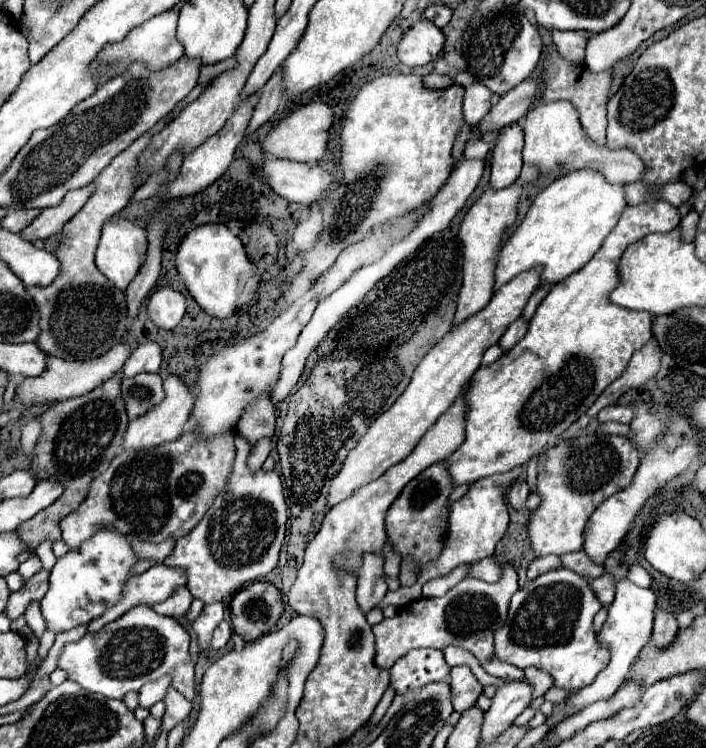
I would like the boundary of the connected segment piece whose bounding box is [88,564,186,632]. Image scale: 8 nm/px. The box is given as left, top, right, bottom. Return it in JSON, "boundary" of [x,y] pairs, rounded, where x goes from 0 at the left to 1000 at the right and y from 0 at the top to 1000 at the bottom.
{"boundary":[[[221,754],[210,765],[198,770],[187,770],[184,778],[178,781],[176,799],[164,810],[159,810],[144,826],[136,826],[133,832],[127,832],[125,845],[139,845],[144,837],[150,837],[153,832],[161,832],[190,810],[198,810],[198,807],[218,810],[241,799],[241,794],[261,778],[263,778],[263,770],[258,767],[258,762],[246,762],[232,754]]]}

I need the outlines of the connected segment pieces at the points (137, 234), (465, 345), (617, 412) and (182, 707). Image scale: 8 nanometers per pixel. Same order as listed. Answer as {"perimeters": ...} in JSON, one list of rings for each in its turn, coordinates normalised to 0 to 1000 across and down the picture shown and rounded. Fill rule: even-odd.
{"perimeters":[[[[156,291],[144,305],[144,318],[136,337],[136,356],[167,388],[176,390],[181,380],[190,374],[190,369],[198,364],[198,356],[207,345],[207,334],[210,334],[210,321],[204,305],[173,291]]],[[[751,361],[751,366],[734,366],[722,382],[711,382],[705,393],[697,396],[694,406],[680,414],[671,425],[654,430],[654,436],[643,436],[592,487],[586,503],[567,532],[541,551],[510,586],[504,599],[499,599],[482,626],[482,631],[470,639],[465,671],[462,676],[470,679],[484,668],[496,666],[510,650],[518,650],[535,642],[552,623],[569,618],[592,594],[598,580],[603,580],[606,570],[626,556],[635,543],[640,543],[643,529],[649,529],[652,519],[669,505],[669,500],[680,492],[683,473],[688,465],[703,460],[714,441],[739,420],[748,398],[762,385],[762,361]]],[[[858,543],[847,551],[847,564],[881,564],[890,567],[898,556],[898,545],[895,543]]],[[[241,920],[241,928],[235,928],[232,939],[235,939],[235,955],[229,960],[229,976],[241,979],[249,968],[266,963],[272,952],[272,939],[258,933],[258,928],[252,928],[246,920]]]]}

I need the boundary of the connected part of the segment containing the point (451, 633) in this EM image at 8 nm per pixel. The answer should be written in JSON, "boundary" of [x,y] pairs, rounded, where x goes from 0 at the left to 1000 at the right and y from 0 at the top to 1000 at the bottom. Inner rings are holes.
{"boundary":[[[705,751],[714,762],[711,775],[703,781],[691,781],[686,775],[654,775],[646,781],[635,794],[623,799],[603,799],[586,802],[569,813],[558,826],[544,826],[533,834],[533,888],[538,893],[552,896],[564,880],[575,877],[586,866],[620,866],[629,869],[632,864],[649,864],[669,872],[683,893],[705,906],[742,906],[742,898],[725,888],[717,888],[700,877],[700,845],[717,834],[720,810],[725,794],[734,789],[734,770],[731,762],[720,754]]]}

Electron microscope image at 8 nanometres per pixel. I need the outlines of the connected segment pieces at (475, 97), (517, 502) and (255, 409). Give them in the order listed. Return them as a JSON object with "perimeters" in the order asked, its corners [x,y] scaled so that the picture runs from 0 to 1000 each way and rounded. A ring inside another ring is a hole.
{"perimeters":[[[[671,110],[669,115],[660,118],[660,126],[657,126],[657,160],[660,160],[660,166],[671,168],[694,150],[694,142],[697,142],[694,131],[697,131],[697,123],[686,112]]],[[[734,639],[734,642],[722,650],[722,655],[720,655],[720,671],[722,671],[722,676],[731,679],[731,682],[742,682],[742,684],[745,684],[742,671],[745,671],[748,660],[751,660],[751,652],[748,652],[745,642],[737,642],[737,639]]],[[[365,532],[354,548],[343,556],[343,564],[337,567],[337,578],[351,588],[354,596],[360,596],[371,586],[385,586],[391,572],[391,556],[388,543],[382,532]]]]}

